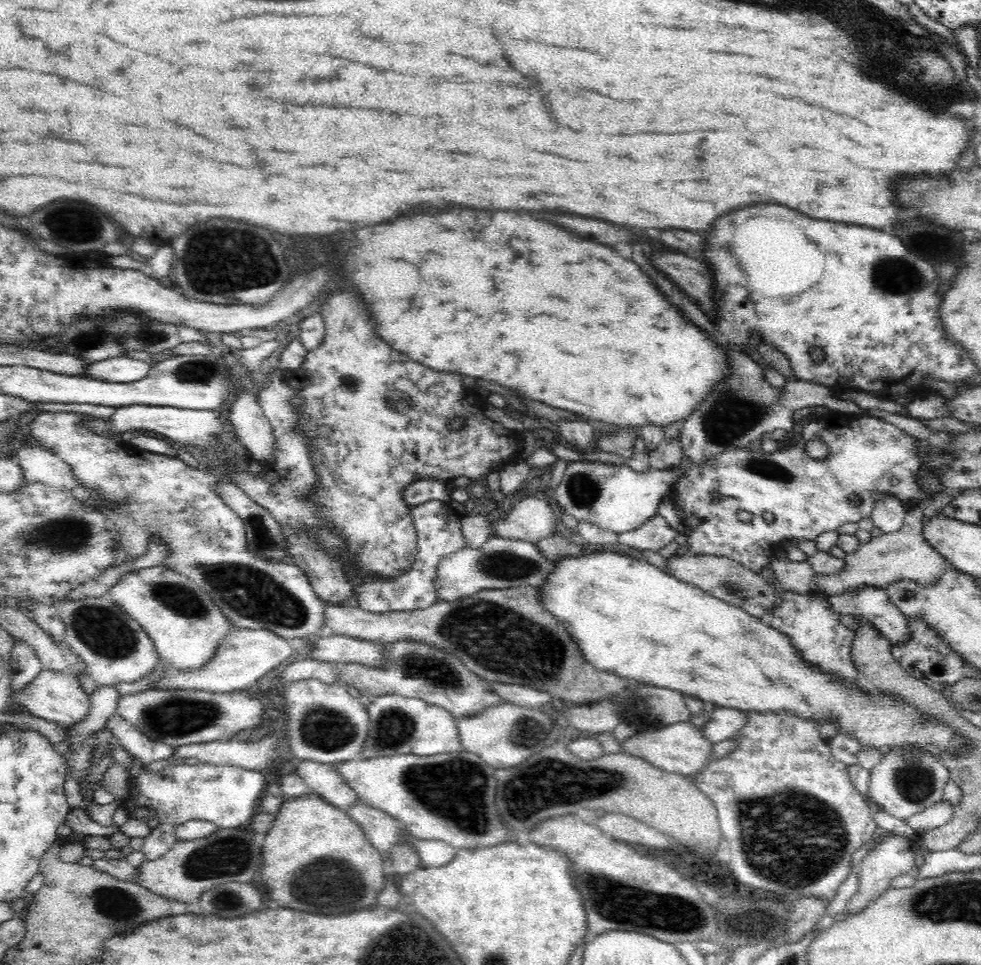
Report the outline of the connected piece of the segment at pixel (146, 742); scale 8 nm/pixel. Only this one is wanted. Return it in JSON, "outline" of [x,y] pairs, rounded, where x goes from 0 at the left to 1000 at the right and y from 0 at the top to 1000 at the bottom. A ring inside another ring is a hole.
{"outline":[[[116,740],[110,746],[108,755],[112,755],[118,765],[122,766],[126,776],[147,793],[155,792],[159,788],[171,788],[177,784],[179,774],[151,765],[121,740]]]}

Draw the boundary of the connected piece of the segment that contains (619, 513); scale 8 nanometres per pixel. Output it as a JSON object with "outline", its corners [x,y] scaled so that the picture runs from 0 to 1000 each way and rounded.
{"outline":[[[583,478],[579,480],[575,494],[567,506],[567,520],[573,531],[584,535],[588,541],[609,543],[628,553],[636,553],[671,533],[672,523],[684,516],[687,502],[694,493],[693,488],[667,487],[651,490],[640,483],[628,483],[613,479]]]}

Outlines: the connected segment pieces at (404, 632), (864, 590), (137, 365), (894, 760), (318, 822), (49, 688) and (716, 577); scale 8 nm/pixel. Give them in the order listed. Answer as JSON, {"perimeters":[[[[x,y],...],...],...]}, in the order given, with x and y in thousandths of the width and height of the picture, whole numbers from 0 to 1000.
{"perimeters":[[[[548,608],[508,609],[487,612],[484,617],[467,622],[448,622],[437,630],[426,633],[406,633],[386,636],[374,634],[361,628],[343,626],[331,630],[332,654],[340,658],[353,658],[381,666],[406,665],[406,663],[425,663],[441,667],[469,683],[477,694],[497,705],[541,711],[574,725],[577,731],[593,731],[619,724],[638,714],[641,705],[630,699],[610,694],[593,680],[593,673],[583,662],[576,647],[568,642],[556,630]]],[[[884,607],[849,616],[844,619],[846,629],[856,637],[871,637],[883,641],[908,667],[929,662],[926,641],[905,619],[903,609]]],[[[116,369],[106,373],[94,373],[88,379],[84,391],[100,393],[106,396],[134,397],[145,394],[154,379],[147,373],[133,370]]],[[[909,773],[899,783],[898,789],[887,797],[885,829],[891,830],[905,844],[922,851],[960,830],[962,817],[968,805],[967,798],[960,793],[958,787],[950,784],[941,774],[923,779],[916,773]]],[[[320,821],[291,828],[275,860],[270,864],[267,906],[270,908],[274,931],[290,941],[318,947],[353,947],[379,940],[384,937],[384,931],[389,924],[393,902],[386,881],[377,875],[369,857],[353,840],[343,837]]],[[[44,693],[35,703],[35,707],[31,707],[24,715],[18,715],[18,717],[12,715],[13,732],[19,732],[31,741],[63,750],[67,754],[73,750],[82,750],[90,742],[92,734],[94,734],[92,723],[93,721],[86,716],[84,710],[80,708],[80,703],[75,699],[47,693]]],[[[698,570],[692,571],[679,580],[679,593],[691,601],[706,605],[718,613],[738,624],[750,627],[773,641],[783,641],[790,632],[790,611],[777,596],[767,593],[756,584],[738,576],[703,575]]]]}

